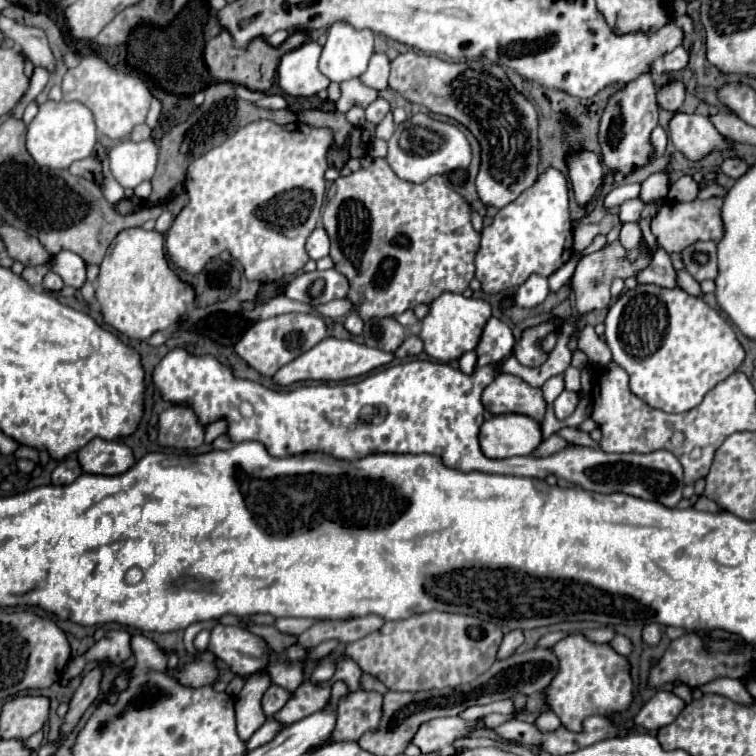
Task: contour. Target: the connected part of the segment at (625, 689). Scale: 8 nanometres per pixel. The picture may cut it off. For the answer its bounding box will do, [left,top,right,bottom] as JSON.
[547,634,631,732]

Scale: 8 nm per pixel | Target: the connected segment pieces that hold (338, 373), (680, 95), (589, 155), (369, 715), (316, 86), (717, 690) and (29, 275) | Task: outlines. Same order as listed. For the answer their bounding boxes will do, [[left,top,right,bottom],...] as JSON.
[[273,338,393,386],[657,82,685,112],[569,152,607,208],[333,690,381,740],[277,42,331,96],[701,678,755,706],[23,266,47,288]]

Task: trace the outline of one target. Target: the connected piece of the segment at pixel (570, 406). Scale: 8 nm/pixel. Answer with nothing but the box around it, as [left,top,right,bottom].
[553,392,579,420]

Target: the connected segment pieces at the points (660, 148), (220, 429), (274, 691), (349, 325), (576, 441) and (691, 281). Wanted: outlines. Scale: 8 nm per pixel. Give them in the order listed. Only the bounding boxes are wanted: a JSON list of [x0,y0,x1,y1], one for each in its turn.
[[651,125,668,159],[205,420,227,444],[263,684,291,718],[345,312,363,334],[557,427,599,448],[677,270,701,296]]

